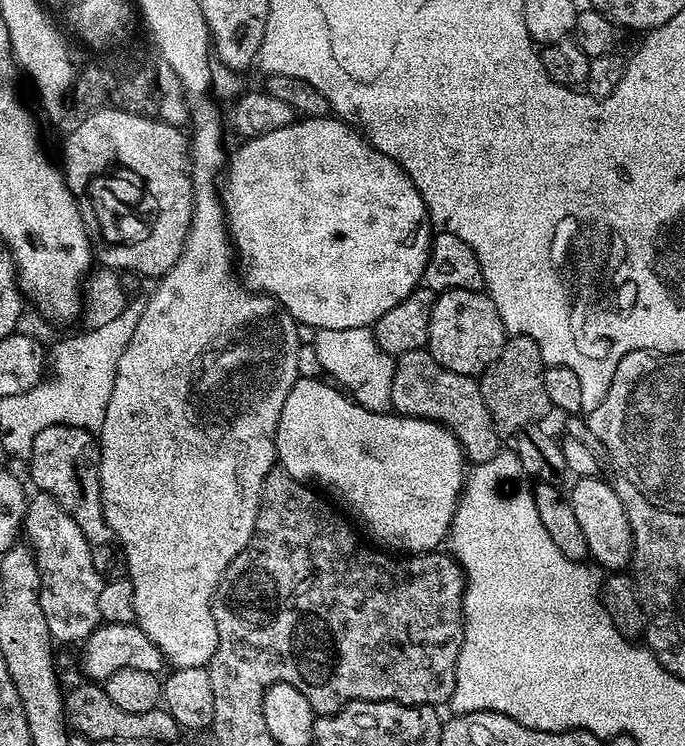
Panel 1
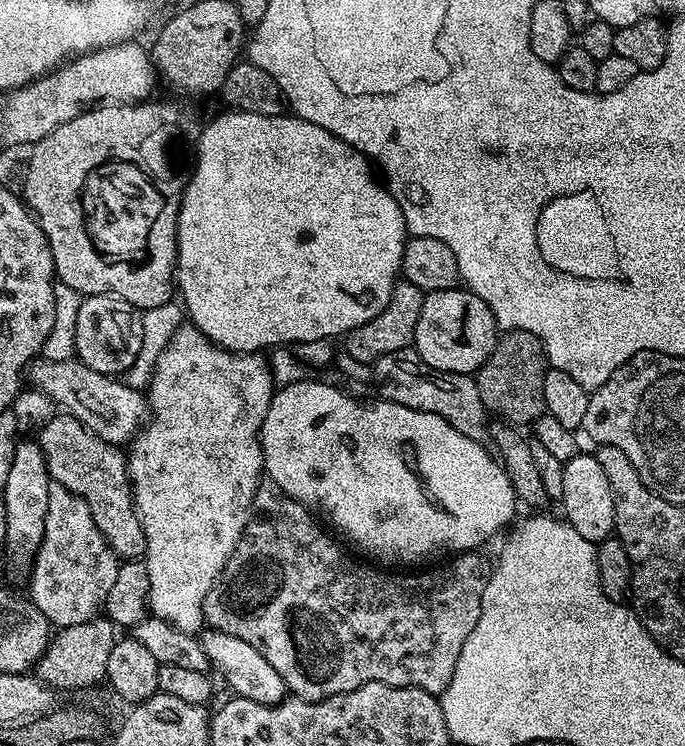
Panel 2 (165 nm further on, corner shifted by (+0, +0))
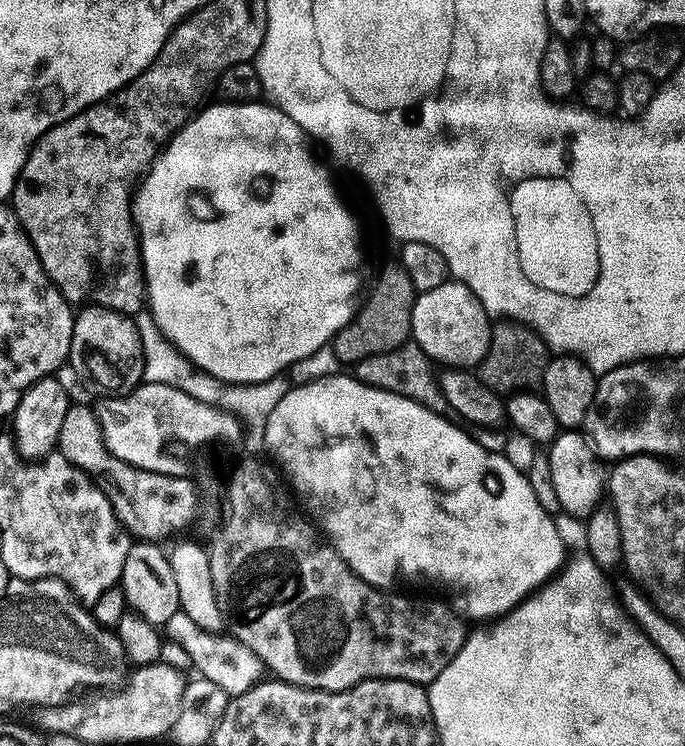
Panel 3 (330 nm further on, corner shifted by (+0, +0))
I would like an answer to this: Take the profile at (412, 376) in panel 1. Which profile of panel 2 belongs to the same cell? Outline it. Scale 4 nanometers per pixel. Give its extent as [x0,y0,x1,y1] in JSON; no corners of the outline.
[371,354,490,445]

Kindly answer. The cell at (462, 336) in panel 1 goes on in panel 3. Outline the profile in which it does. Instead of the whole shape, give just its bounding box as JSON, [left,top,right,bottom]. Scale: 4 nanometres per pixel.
[411,278,493,369]

